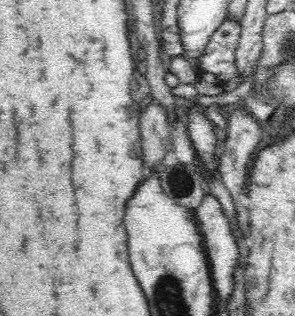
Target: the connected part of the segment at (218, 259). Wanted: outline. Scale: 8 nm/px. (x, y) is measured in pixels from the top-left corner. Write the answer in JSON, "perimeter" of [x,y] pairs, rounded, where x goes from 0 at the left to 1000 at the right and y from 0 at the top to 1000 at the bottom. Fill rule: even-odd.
{"perimeter":[[[708,617],[685,630],[685,642],[651,674],[661,680],[681,763],[712,826],[719,905],[739,915],[753,940],[766,940],[780,915],[773,851],[783,858],[790,839],[803,835],[810,804],[803,769],[793,769],[783,703],[773,680],[759,677],[753,652]]]}

